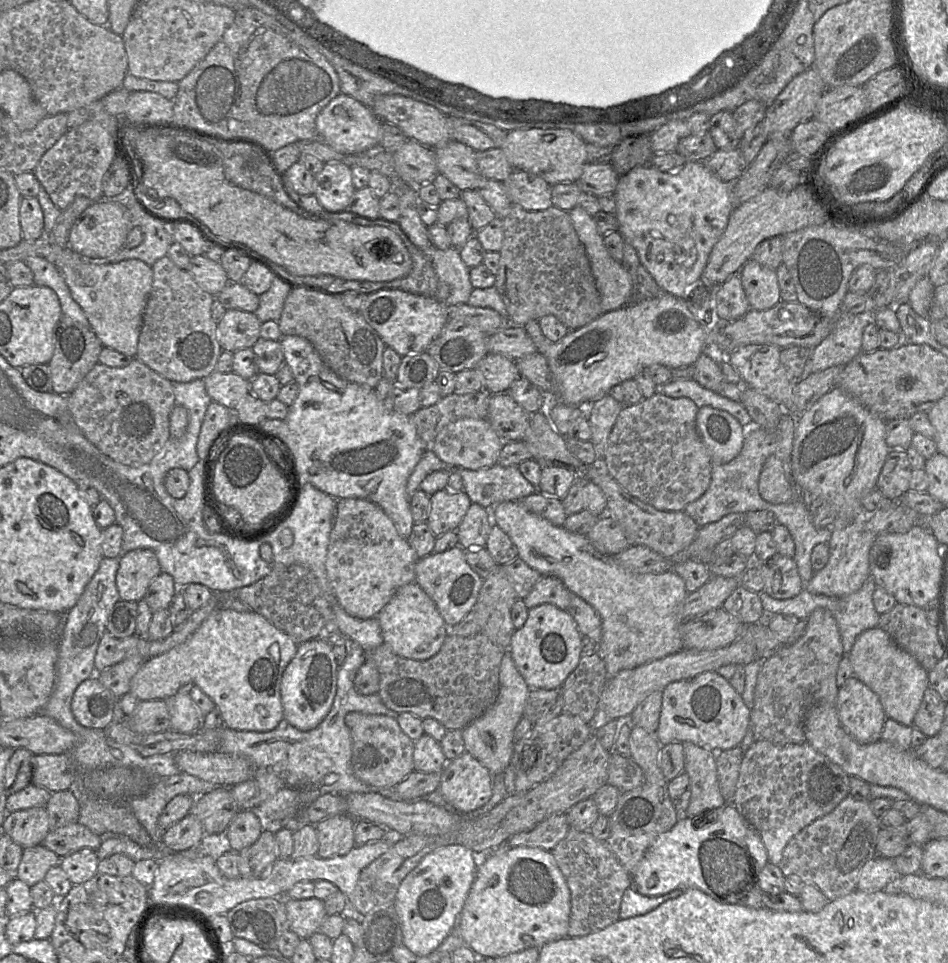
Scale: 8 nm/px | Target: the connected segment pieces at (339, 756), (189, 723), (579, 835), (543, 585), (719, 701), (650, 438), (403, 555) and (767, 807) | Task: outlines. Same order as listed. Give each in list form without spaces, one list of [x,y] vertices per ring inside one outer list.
[[[342,636],[342,643],[345,646],[346,656],[343,661],[343,663],[338,667],[337,671],[337,684],[336,684],[336,693],[333,699],[333,703],[331,705],[331,708],[329,710],[329,713],[326,715],[326,717],[323,719],[323,721],[314,729],[308,730],[308,731],[301,731],[290,725],[284,718],[279,722],[279,724],[272,730],[266,731],[266,732],[254,732],[254,731],[240,731],[240,730],[233,730],[229,729],[226,726],[222,726],[221,728],[212,728],[212,729],[218,729],[220,732],[220,746],[218,751],[227,753],[227,754],[234,754],[234,755],[240,755],[248,758],[253,766],[254,766],[254,773],[253,773],[253,779],[256,781],[256,784],[259,789],[259,795],[260,795],[260,802],[256,808],[256,812],[261,816],[263,819],[266,827],[272,827],[272,828],[287,828],[290,829],[292,832],[299,829],[301,826],[305,824],[310,823],[302,823],[299,822],[299,815],[304,811],[313,801],[315,801],[319,796],[324,794],[351,794],[351,793],[368,793],[368,792],[384,792],[387,795],[392,795],[392,792],[390,791],[379,791],[361,780],[359,780],[355,774],[353,773],[352,766],[351,766],[351,753],[352,753],[352,741],[351,741],[351,735],[348,727],[345,724],[345,716],[347,713],[355,711],[355,712],[361,712],[364,714],[370,714],[370,715],[385,715],[389,716],[391,718],[396,718],[399,713],[388,709],[381,701],[378,694],[371,694],[371,695],[361,695],[358,694],[354,689],[354,678],[356,675],[357,670],[359,667],[361,667],[365,661],[365,650],[362,648],[360,644],[358,644],[356,641],[350,639],[349,637]]]
[[[180,689],[173,696],[161,700],[167,702],[170,730],[190,733],[201,727],[203,715],[197,709],[187,689]]]
[[[570,828],[550,852],[570,890],[568,937],[585,936],[600,931],[620,919],[622,897],[625,890],[632,886],[632,878],[609,849],[606,841],[596,839],[589,831]]]
[[[543,575],[523,600],[528,609],[547,603],[568,610],[570,598],[571,592],[559,579]]]
[[[716,671],[667,685],[662,691],[662,706],[655,737],[664,746],[673,742],[691,742],[717,756],[723,750],[738,747],[750,726],[751,710],[730,681]]]
[[[662,392],[621,409],[608,436],[602,463],[608,473],[632,496],[660,511],[683,511],[708,489],[712,458],[697,428],[699,408],[687,397],[672,398]]]
[[[361,498],[336,499],[325,562],[326,576],[339,604],[349,615],[360,619],[375,617],[399,588],[415,580],[414,568],[418,559],[408,539],[397,532],[380,506]]]
[[[756,740],[744,752],[732,804],[760,835],[768,862],[778,865],[785,847],[797,833],[814,820],[830,813],[849,795],[849,779],[850,776],[840,766],[808,743],[777,746],[765,740]]]

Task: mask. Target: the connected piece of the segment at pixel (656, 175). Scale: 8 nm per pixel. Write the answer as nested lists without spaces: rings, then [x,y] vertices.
[[[687,161],[681,168],[674,172],[660,171],[653,166],[646,164],[629,171],[623,176],[620,176],[613,196],[616,204],[616,212],[614,216],[618,222],[617,232],[622,235],[624,242],[630,244],[637,251],[641,264],[652,275],[662,291],[677,297],[687,296],[689,289],[700,279],[713,246],[717,243],[727,227],[730,215],[734,209],[733,183],[722,181],[704,164],[703,161]]]

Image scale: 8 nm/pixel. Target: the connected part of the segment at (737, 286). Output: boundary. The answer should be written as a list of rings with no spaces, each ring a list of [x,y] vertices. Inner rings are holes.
[[[739,272],[719,286],[716,303],[717,314],[726,321],[738,320],[751,310]]]

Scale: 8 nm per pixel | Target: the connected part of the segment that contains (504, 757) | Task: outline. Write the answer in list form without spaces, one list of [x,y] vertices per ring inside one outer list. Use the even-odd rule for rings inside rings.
[[[505,650],[499,671],[499,693],[494,704],[464,729],[465,752],[477,759],[492,775],[503,775],[509,767],[514,747],[514,729],[523,717],[524,703],[530,688],[516,668],[509,650]]]

